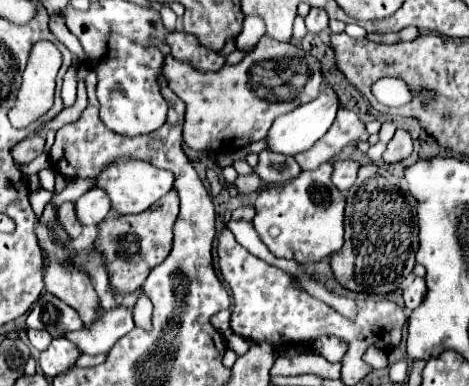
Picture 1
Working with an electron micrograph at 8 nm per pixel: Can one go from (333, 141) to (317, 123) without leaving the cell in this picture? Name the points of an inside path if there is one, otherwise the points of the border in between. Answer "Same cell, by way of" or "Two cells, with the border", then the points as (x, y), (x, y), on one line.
Two cells, with the border (296, 157), (301, 153), (311, 150), (326, 135), (326, 132), (328, 132), (328, 130), (332, 127), (332, 124), (336, 119), (339, 107)

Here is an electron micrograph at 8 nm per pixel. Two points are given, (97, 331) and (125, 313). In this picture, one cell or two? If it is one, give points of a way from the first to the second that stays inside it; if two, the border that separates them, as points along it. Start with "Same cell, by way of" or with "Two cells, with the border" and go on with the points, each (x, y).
Same cell, by way of (109, 323)

